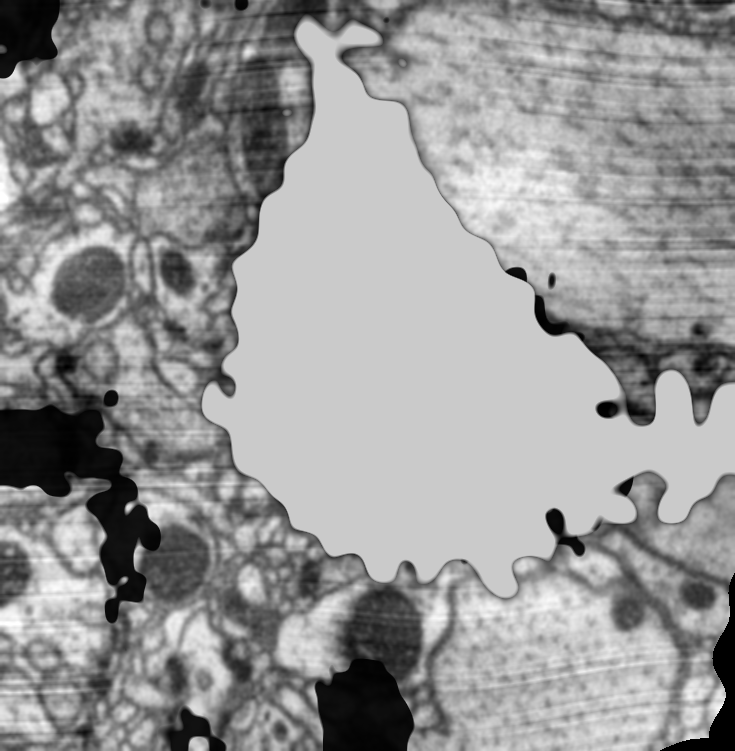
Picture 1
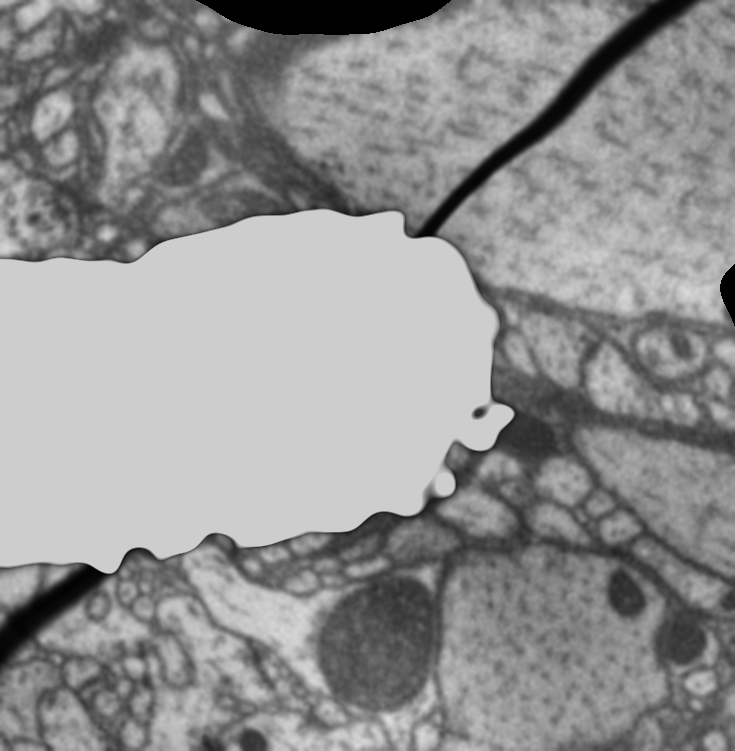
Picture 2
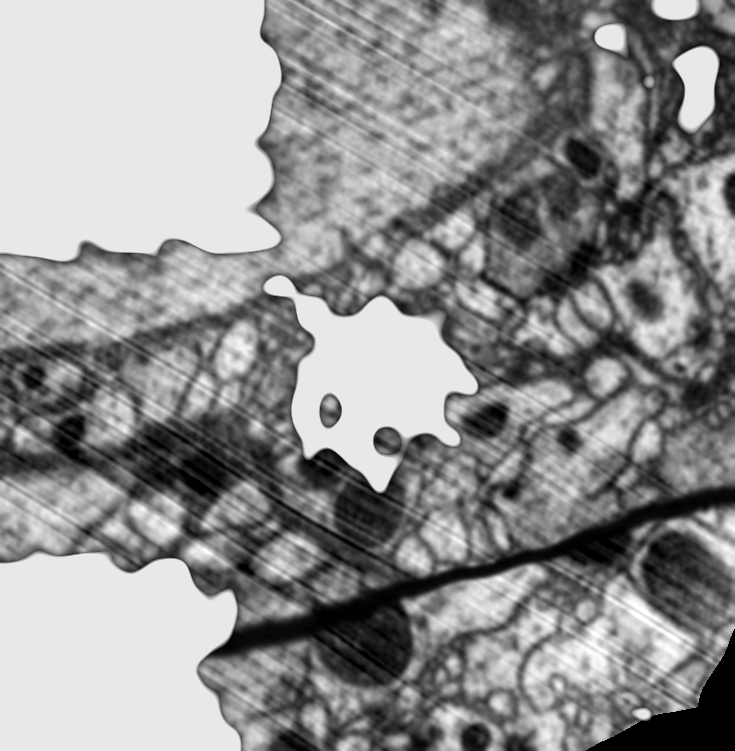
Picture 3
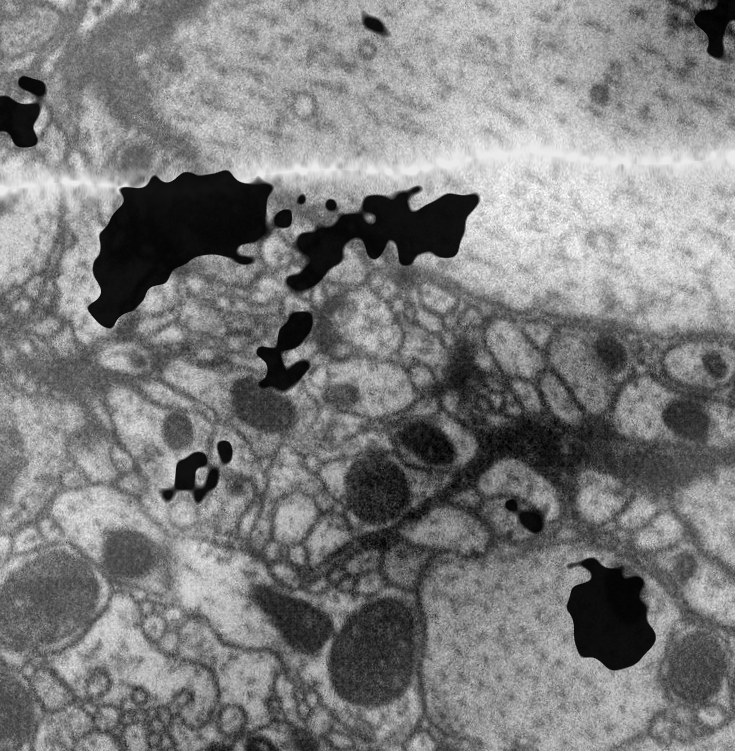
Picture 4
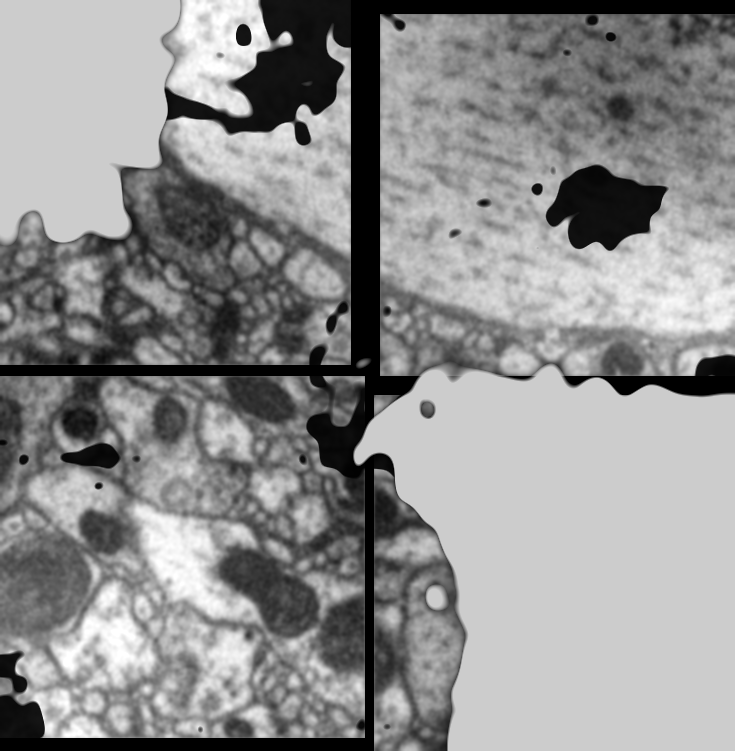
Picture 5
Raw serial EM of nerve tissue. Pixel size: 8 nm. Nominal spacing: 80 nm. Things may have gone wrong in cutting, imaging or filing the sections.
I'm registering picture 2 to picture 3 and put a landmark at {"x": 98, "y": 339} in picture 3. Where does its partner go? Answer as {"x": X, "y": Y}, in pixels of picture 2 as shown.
{"x": 620, "y": 306}

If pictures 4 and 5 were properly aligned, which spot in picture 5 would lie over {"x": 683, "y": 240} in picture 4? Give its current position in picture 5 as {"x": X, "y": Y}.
{"x": 698, "y": 251}

